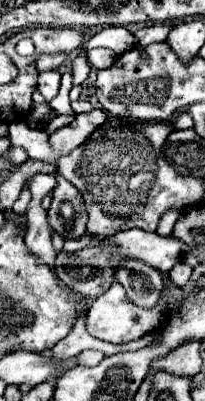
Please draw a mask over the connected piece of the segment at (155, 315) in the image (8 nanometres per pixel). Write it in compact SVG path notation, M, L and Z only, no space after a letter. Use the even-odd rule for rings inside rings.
M115 280L105 294L101 294L99 298L93 300L93 304L91 304L89 312L87 312L87 330L89 330L91 336L95 336L99 340L121 344L121 342L137 340L137 338L149 334L151 330L159 330L163 326L165 318L167 318L167 304L165 304L163 296L159 298L159 302L157 302L157 306L153 310L145 310L145 308L135 306L127 298L123 286Z

